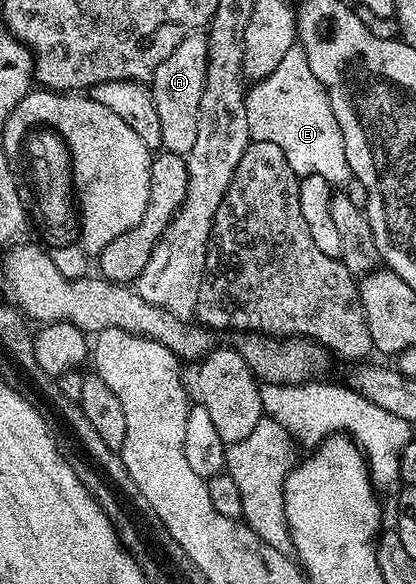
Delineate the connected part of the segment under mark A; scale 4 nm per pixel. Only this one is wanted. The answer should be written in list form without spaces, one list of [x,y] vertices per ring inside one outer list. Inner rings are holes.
[[[202,32],[189,34],[156,68],[154,77],[149,83],[150,91],[156,104],[156,113],[160,116],[162,150],[168,154],[185,155],[192,152],[196,140],[196,120],[200,116],[200,95],[204,92],[204,76],[208,68],[208,44]]]

